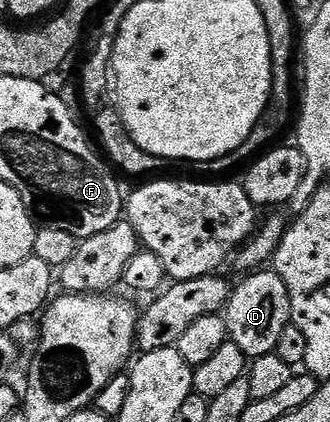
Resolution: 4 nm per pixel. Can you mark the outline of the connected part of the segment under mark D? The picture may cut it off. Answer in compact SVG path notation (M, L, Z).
M259 269L243 279L246 280L239 287L237 284L230 292L224 318L230 334L229 342L240 345L247 360L253 361L277 352L280 336L292 321L292 305L288 297L288 285L284 285L282 278L273 269Z

